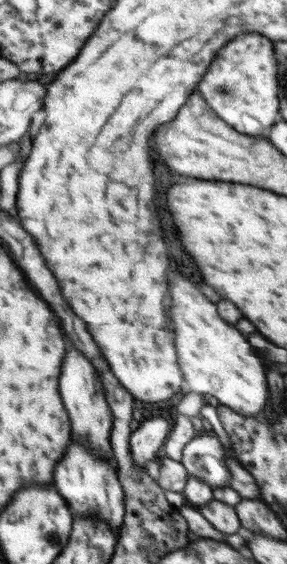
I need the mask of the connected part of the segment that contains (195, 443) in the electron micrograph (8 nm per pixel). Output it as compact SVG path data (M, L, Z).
M215 434L195 436L180 460L189 476L205 481L212 489L228 486L231 473L225 468L225 452Z

